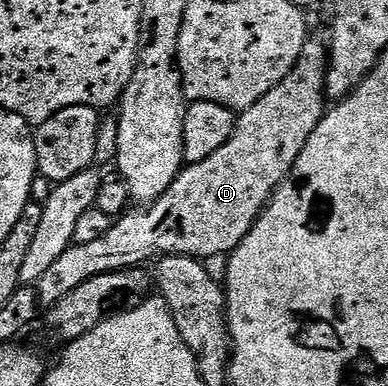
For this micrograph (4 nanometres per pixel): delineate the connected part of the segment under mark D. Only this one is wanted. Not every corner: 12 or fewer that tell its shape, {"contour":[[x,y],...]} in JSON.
{"contour":[[326,39],[158,202],[69,246],[52,308],[148,258],[228,255],[325,117]]}

